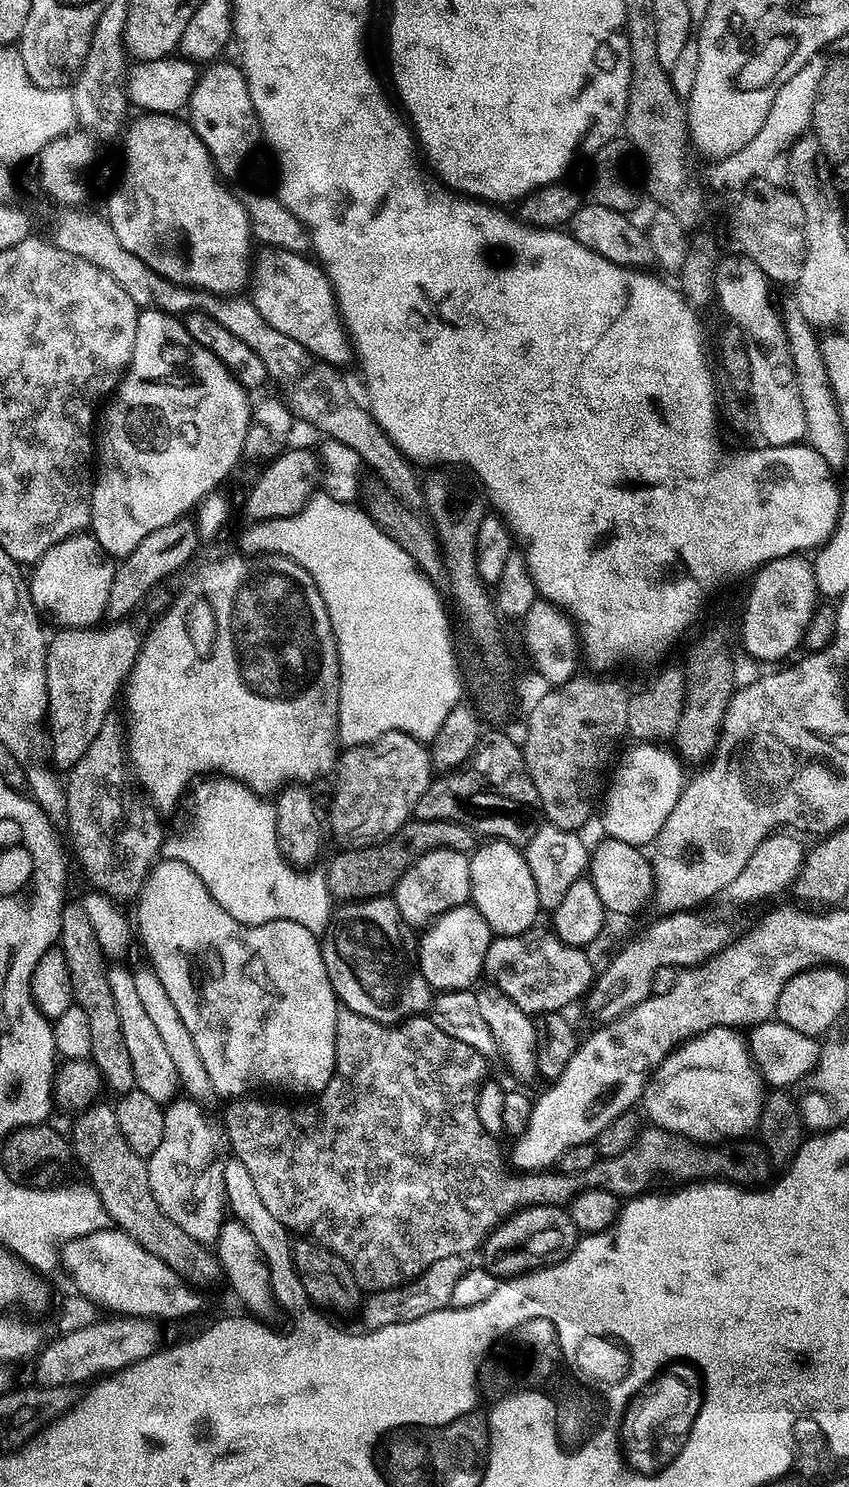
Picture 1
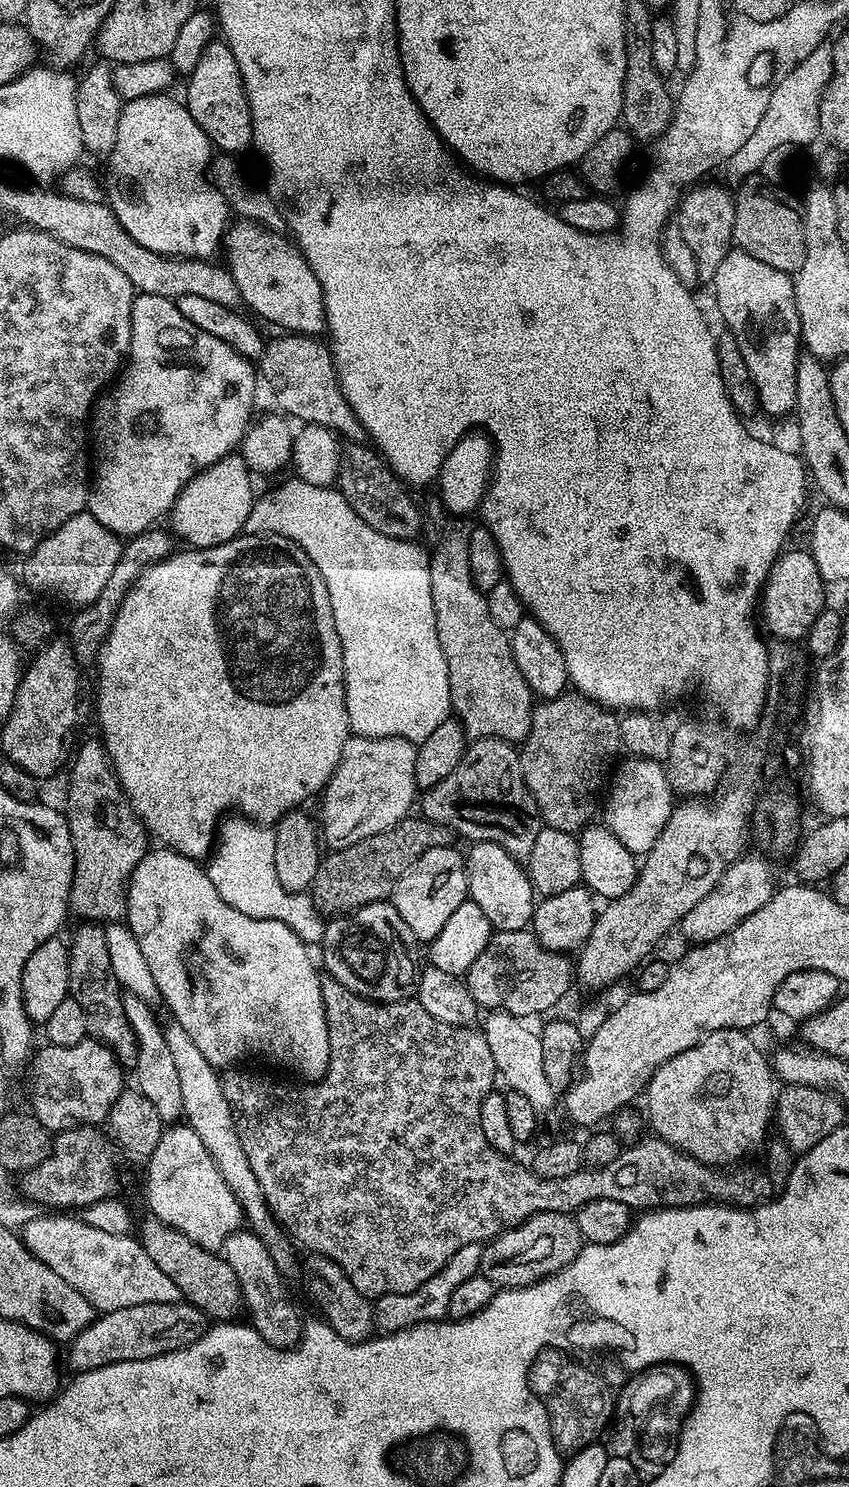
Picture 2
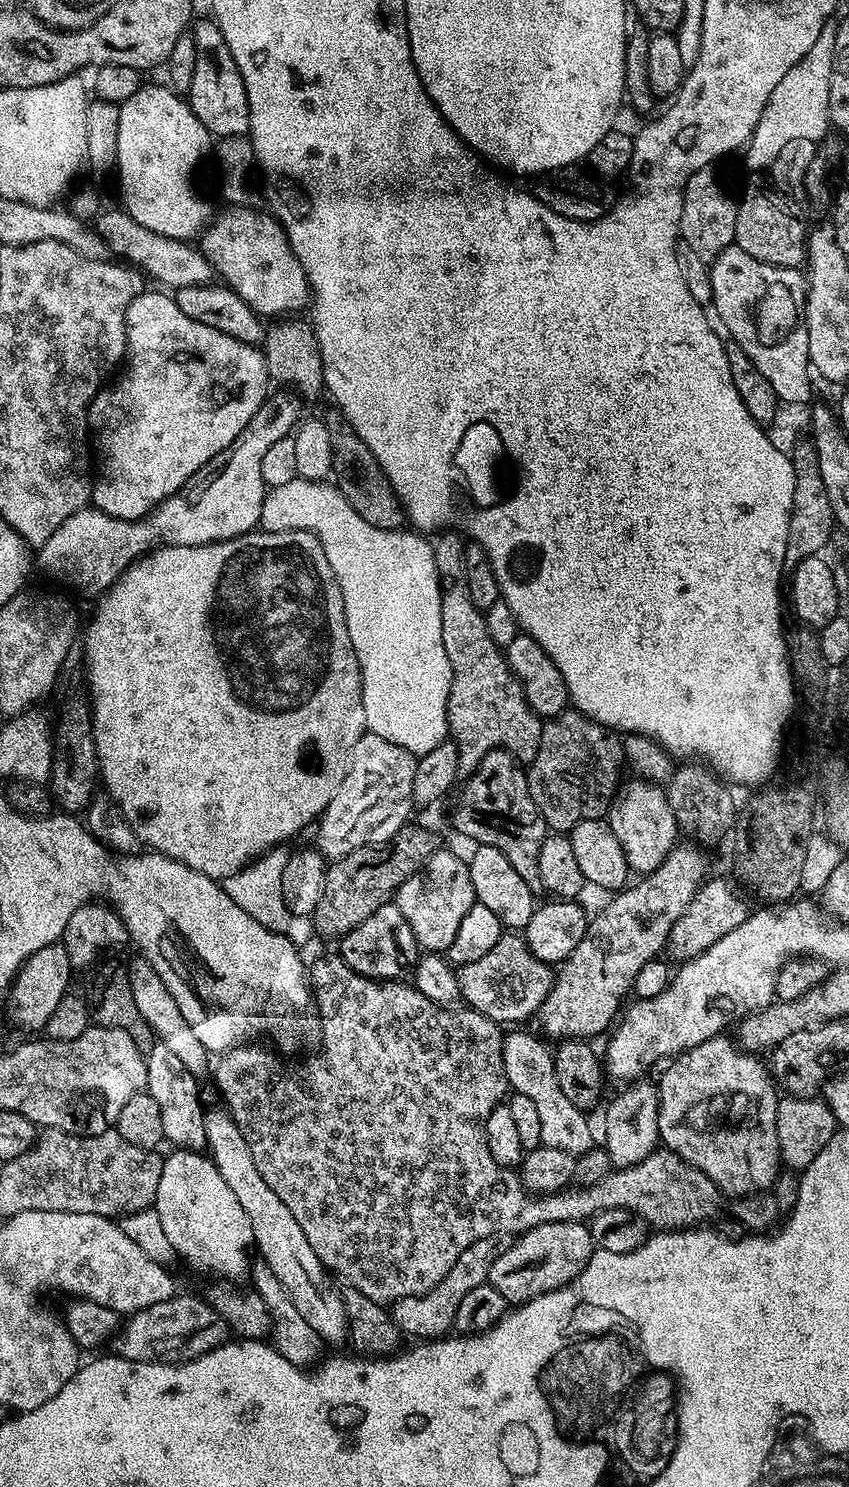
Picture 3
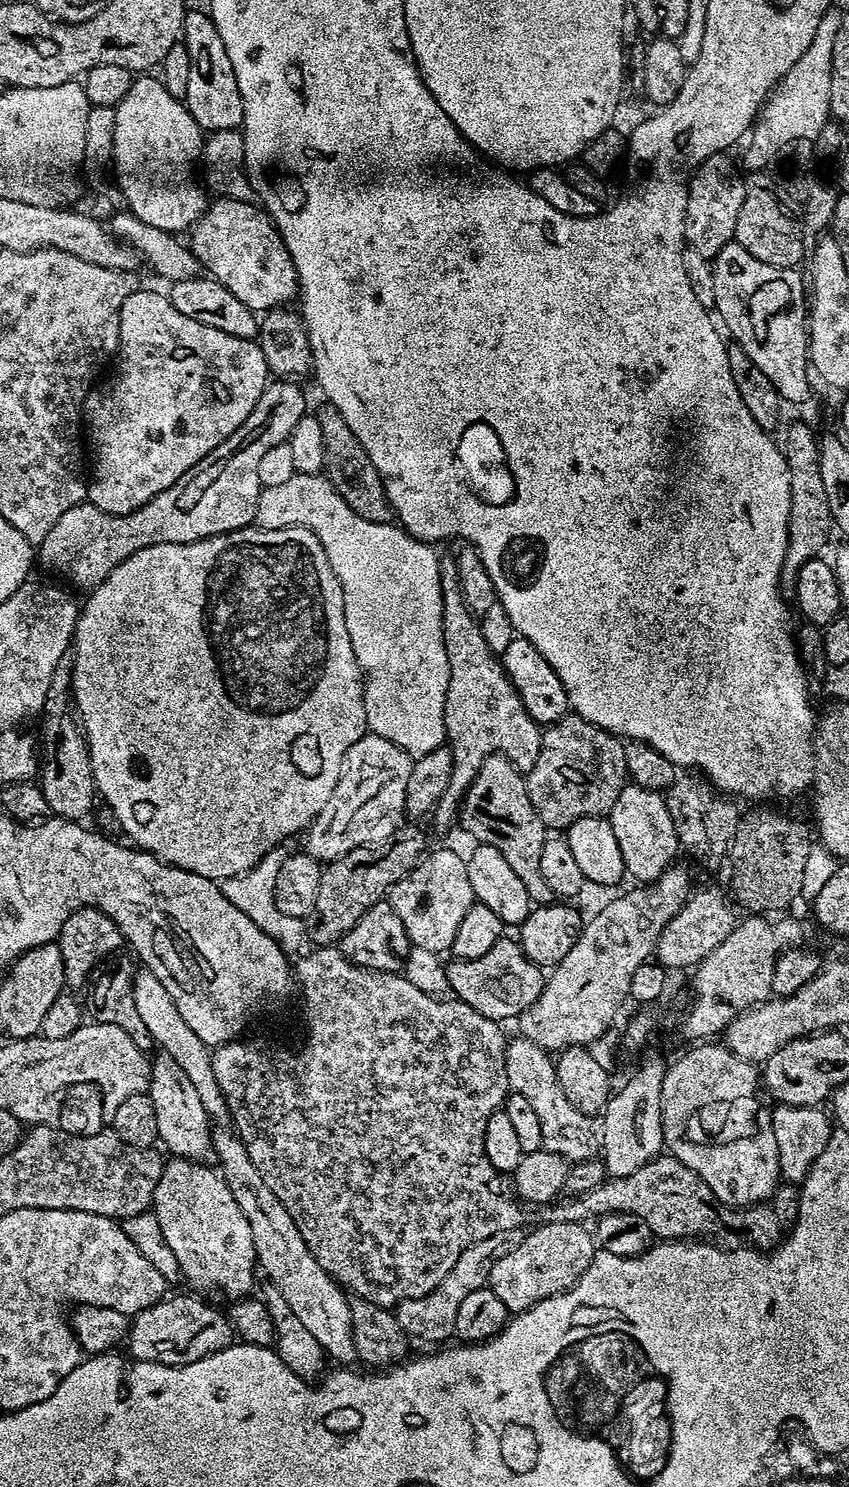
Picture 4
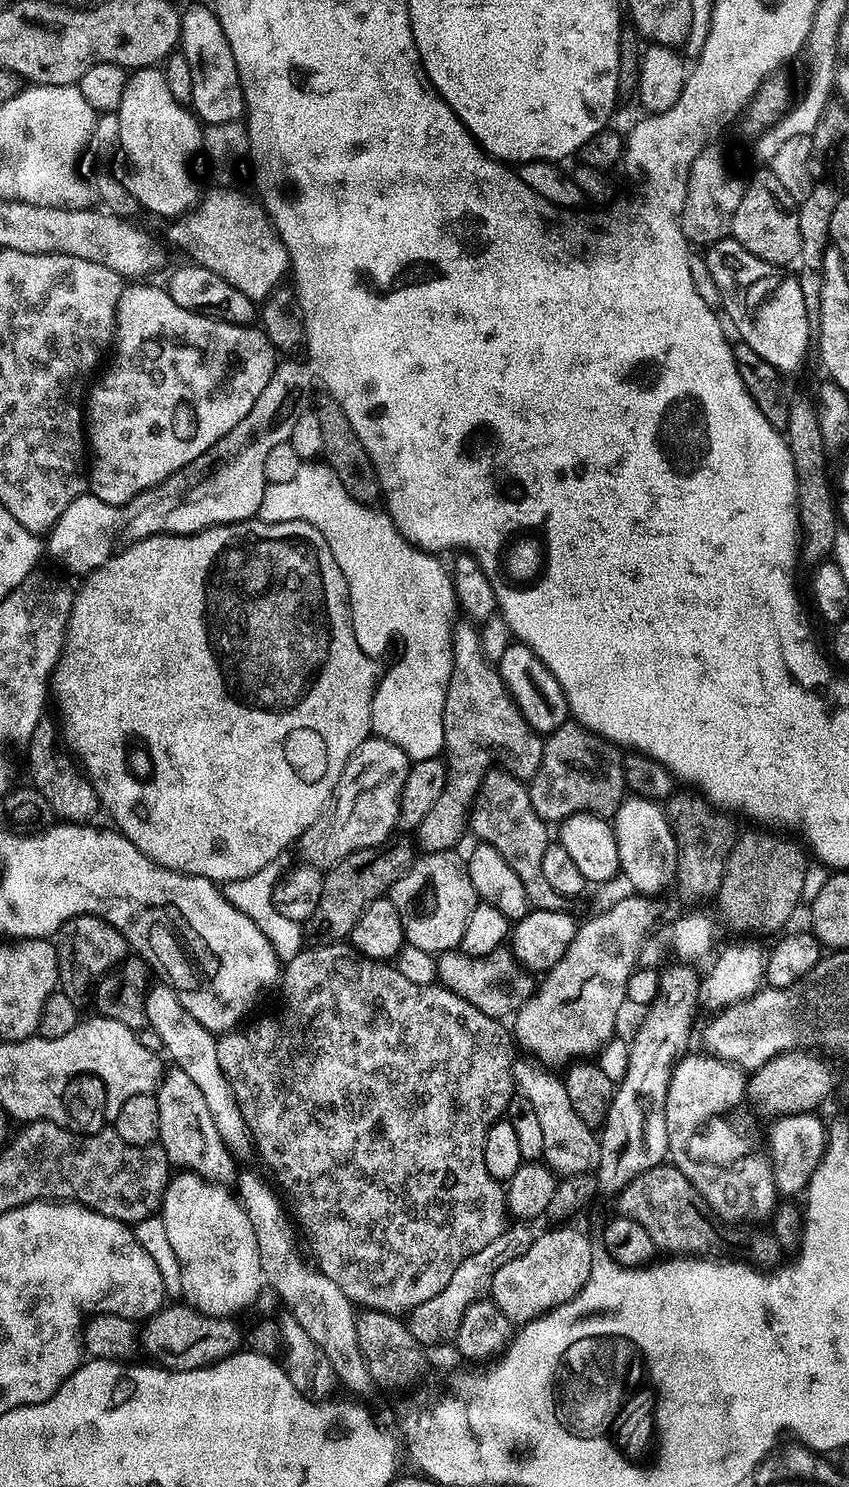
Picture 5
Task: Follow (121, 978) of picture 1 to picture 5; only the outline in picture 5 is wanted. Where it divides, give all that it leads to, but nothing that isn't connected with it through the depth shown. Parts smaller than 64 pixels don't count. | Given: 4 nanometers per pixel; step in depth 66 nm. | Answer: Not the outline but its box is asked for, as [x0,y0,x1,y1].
[154,1066,237,1182]

